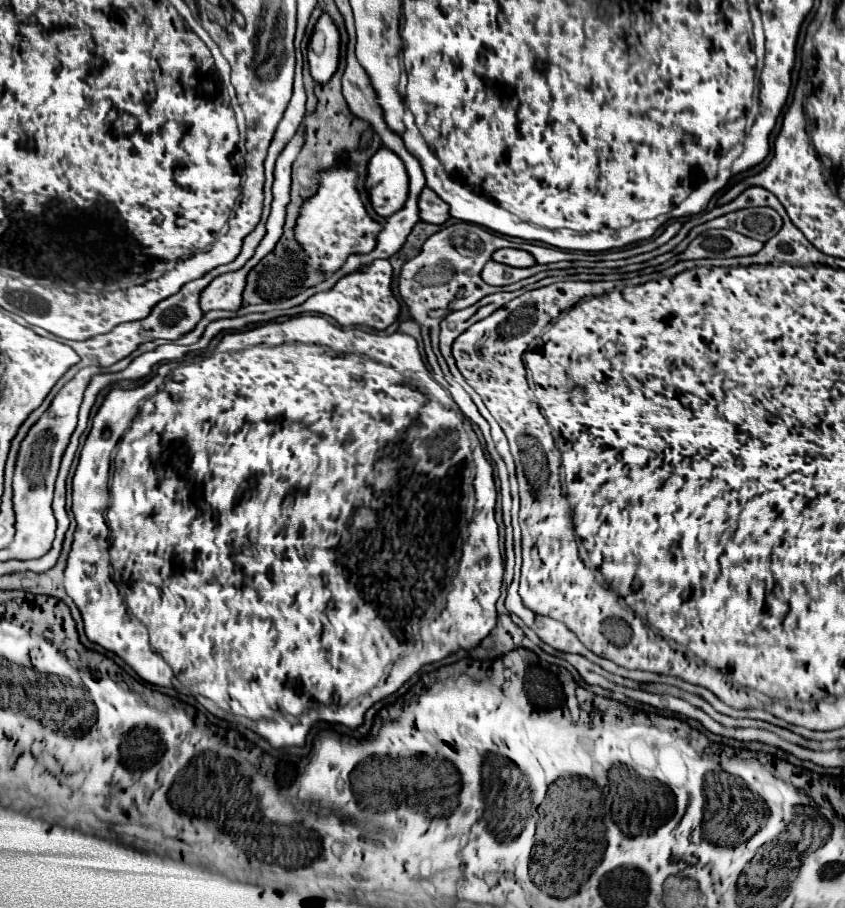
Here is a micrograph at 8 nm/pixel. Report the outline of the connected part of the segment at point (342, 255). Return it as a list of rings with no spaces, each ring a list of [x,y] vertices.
[[[341,161],[341,165],[335,165],[321,173],[321,187],[319,187],[317,195],[307,199],[301,207],[301,215],[299,215],[299,221],[295,227],[297,241],[301,243],[301,247],[305,247],[305,253],[309,255],[313,267],[323,273],[337,271],[337,267],[341,267],[341,263],[345,263],[345,259],[351,253],[369,253],[377,243],[375,237],[377,237],[377,231],[381,229],[381,225],[377,221],[373,221],[369,217],[369,213],[365,211],[363,201],[355,189],[355,181],[357,181],[357,173],[351,167],[345,167],[345,161]]]

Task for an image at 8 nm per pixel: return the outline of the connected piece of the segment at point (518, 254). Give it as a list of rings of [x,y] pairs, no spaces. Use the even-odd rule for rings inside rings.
[[[501,249],[493,253],[493,261],[509,265],[509,267],[531,267],[535,265],[533,255],[529,255],[527,251],[521,249]]]

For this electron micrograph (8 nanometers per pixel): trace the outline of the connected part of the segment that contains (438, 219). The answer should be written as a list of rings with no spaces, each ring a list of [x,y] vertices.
[[[423,187],[419,195],[419,217],[425,223],[443,225],[449,219],[449,207],[445,207],[445,203],[441,203],[441,199],[437,199],[429,187]]]

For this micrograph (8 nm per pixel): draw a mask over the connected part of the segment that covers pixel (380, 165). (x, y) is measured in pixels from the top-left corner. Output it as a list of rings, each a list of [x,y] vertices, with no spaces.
[[[381,147],[369,159],[365,189],[375,213],[381,217],[393,215],[393,211],[405,203],[405,195],[409,193],[405,165],[387,147]]]

